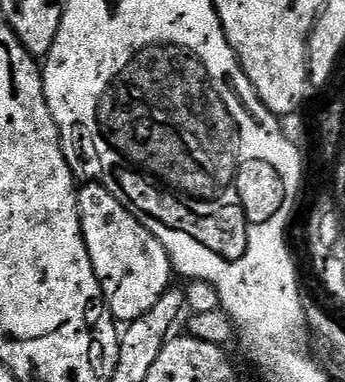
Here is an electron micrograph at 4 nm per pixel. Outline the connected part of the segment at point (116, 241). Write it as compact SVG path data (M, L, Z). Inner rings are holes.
M103 184L95 185L81 185L76 195L82 236L90 252L94 276L98 276L98 284L104 293L104 303L108 305L108 311L117 323L127 324L138 320L138 316L146 316L146 312L150 312L150 308L154 308L154 304L158 304L161 296L173 285L172 261L168 259L164 245L140 223L136 215L130 213Z

